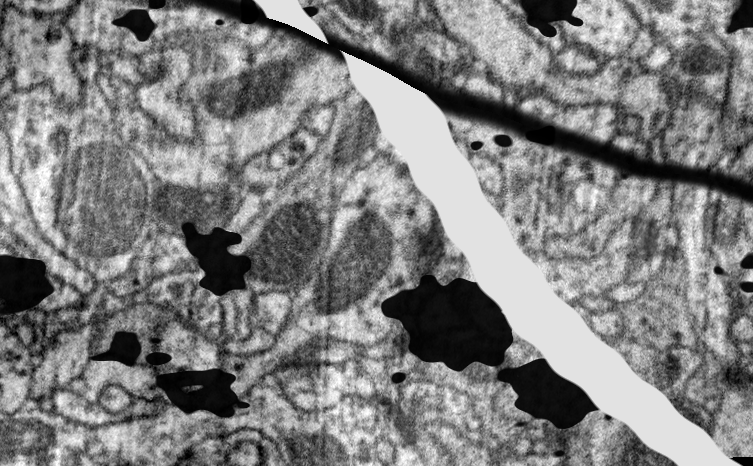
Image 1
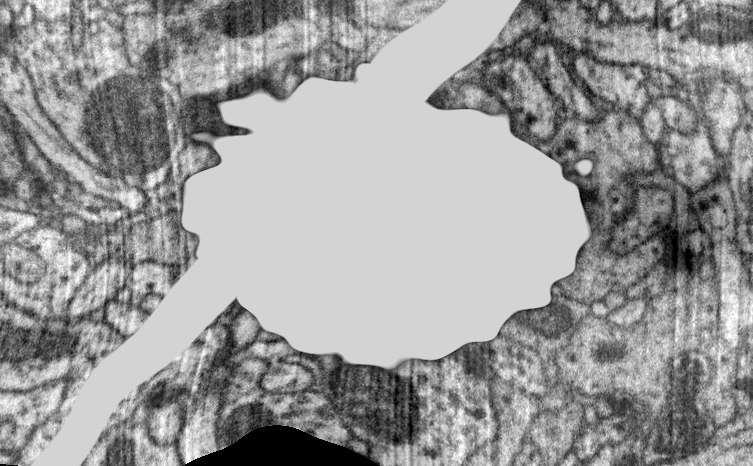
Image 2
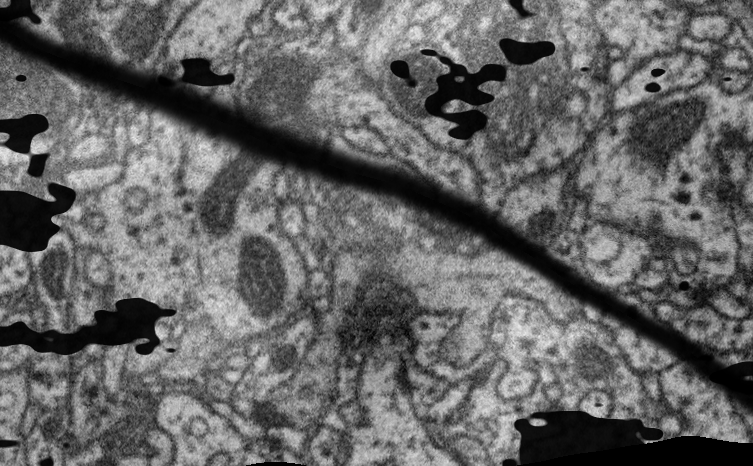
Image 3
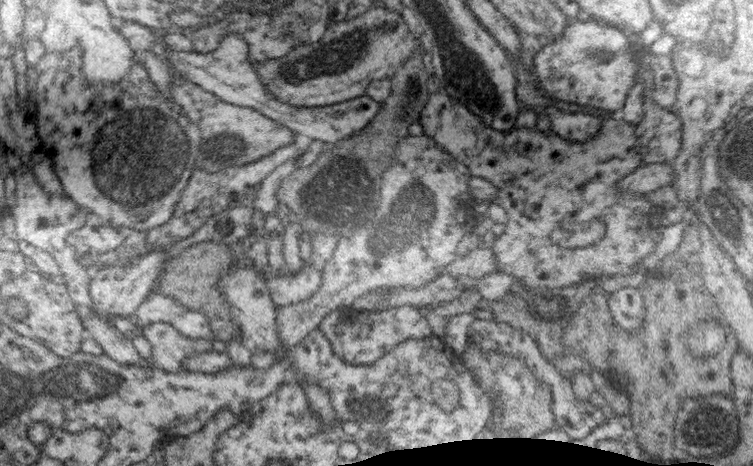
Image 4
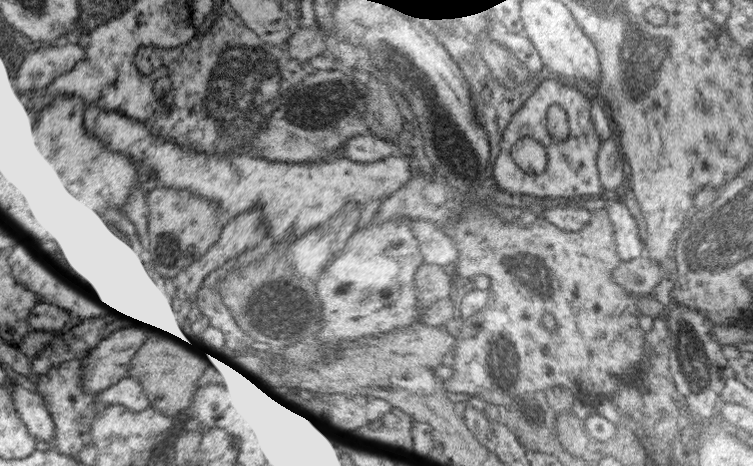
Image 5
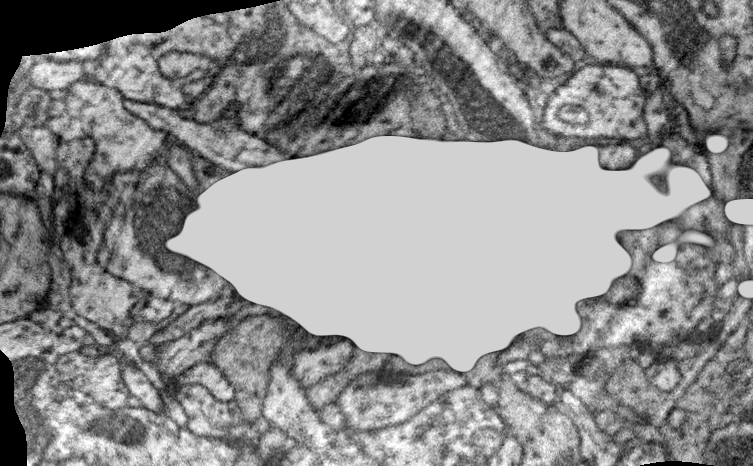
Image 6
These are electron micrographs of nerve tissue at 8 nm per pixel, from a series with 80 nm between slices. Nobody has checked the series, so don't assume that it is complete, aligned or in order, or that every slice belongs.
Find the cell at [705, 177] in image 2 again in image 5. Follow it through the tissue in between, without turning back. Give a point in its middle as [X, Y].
[626, 231]

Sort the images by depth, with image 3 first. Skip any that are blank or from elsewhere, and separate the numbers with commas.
3, 5, 6, 4, 1, 2

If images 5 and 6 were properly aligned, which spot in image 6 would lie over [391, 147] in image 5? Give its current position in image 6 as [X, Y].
[434, 132]

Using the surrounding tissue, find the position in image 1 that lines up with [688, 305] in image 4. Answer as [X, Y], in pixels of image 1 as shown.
[669, 337]

